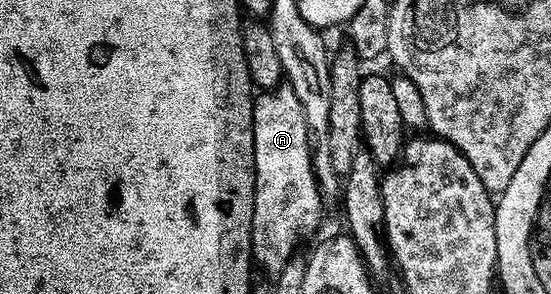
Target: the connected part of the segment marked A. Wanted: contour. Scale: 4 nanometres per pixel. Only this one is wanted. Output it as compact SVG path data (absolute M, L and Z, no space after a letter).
M281 82L275 88L269 88L261 91L259 95L252 101L252 133L254 134L254 214L252 215L252 259L255 267L261 268L264 272L277 274L282 270L282 266L286 266L286 262L290 262L292 256L297 255L300 243L307 236L312 236L316 232L316 227L320 224L320 219L324 216L324 207L326 201L320 195L320 183L316 181L316 171L312 165L312 133L308 131L308 123L306 122L306 114L302 114L302 102L298 102L294 90L287 82Z

